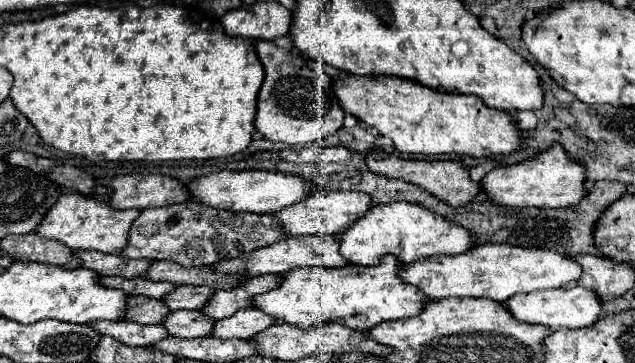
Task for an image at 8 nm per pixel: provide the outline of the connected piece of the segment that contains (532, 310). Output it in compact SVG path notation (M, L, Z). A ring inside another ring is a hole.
M582 286L574 288L554 288L554 290L540 290L540 292L528 292L528 294L516 294L512 300L506 302L508 310L522 322L530 324L544 324L552 330L558 328L586 328L598 322L602 314L602 300L600 296Z

